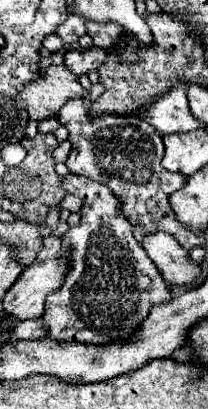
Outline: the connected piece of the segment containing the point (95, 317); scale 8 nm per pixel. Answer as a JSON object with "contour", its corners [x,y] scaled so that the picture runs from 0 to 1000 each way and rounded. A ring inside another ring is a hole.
{"contour":[[[365,423],[288,433],[288,457],[385,482],[394,506],[375,516],[385,545],[298,575],[298,628],[317,628],[327,663],[288,707],[221,731],[202,770],[221,819],[250,834],[452,844],[606,829],[740,746],[827,731],[817,707],[683,599],[644,584],[644,555],[596,535],[577,491],[519,457]]]}

